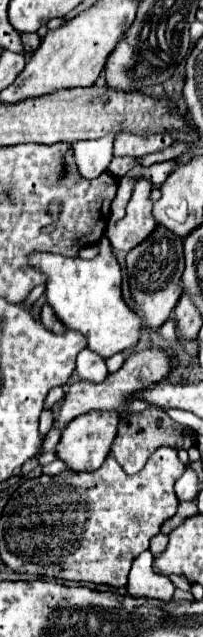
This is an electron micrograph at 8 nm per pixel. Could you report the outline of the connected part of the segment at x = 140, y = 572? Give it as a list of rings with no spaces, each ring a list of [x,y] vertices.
[[[143,551],[143,555],[139,555],[133,561],[127,593],[133,597],[153,597],[153,599],[169,601],[173,597],[175,585],[169,581],[169,577],[155,573],[151,569],[151,563],[153,563],[151,551]]]

